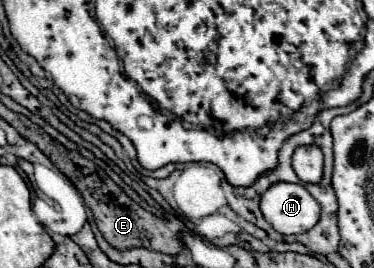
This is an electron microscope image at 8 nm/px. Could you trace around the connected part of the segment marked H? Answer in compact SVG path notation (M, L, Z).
M277 182L261 196L265 220L281 234L301 234L319 222L319 202L303 184Z

